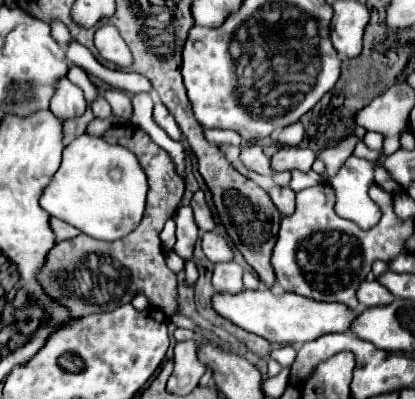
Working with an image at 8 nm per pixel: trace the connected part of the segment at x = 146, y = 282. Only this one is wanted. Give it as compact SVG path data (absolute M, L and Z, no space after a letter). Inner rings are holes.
M118 125L110 127L102 135L102 139L112 145L122 145L138 157L150 185L144 217L130 235L112 243L88 235L78 235L70 241L58 241L56 247L48 253L48 261L40 273L40 283L44 291L52 299L68 307L74 317L114 311L116 307L130 303L138 293L144 293L150 305L162 309L168 317L172 317L174 313L178 313L178 283L176 275L166 265L158 235L166 219L170 219L178 209L178 203L184 195L184 181L178 177L170 155L160 149L142 129L134 125Z

